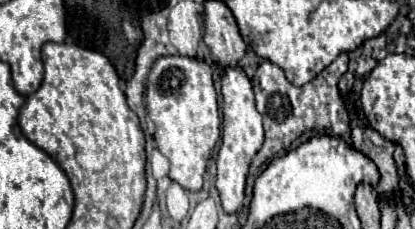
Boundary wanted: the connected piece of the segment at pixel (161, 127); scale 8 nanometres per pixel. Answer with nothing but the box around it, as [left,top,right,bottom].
[146,56,220,190]

